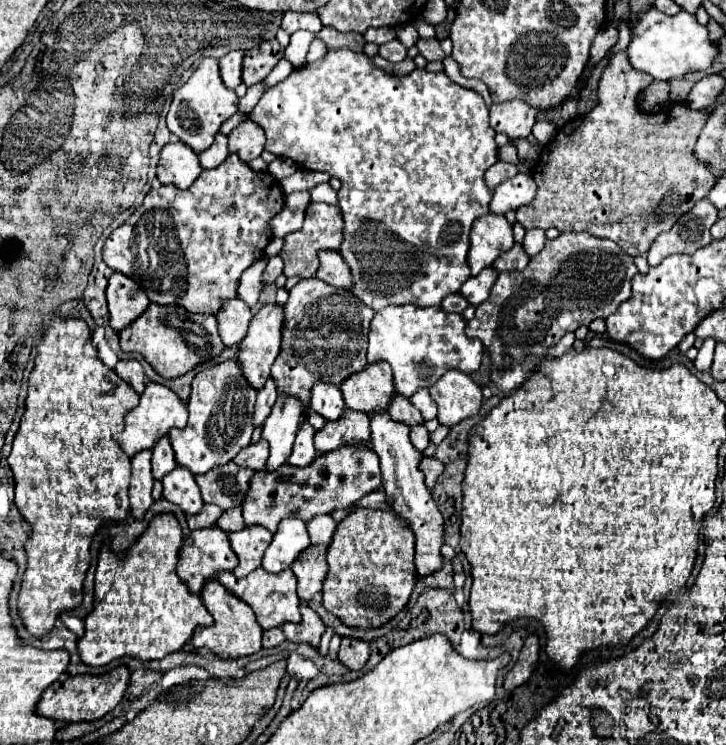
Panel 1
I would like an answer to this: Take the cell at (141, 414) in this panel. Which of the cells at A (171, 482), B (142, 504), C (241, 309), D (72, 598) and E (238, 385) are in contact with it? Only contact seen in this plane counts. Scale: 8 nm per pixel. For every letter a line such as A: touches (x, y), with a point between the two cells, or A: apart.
A: apart
B: touches (141, 450)
C: apart
D: touches (122, 430)
E: touches (184, 426)

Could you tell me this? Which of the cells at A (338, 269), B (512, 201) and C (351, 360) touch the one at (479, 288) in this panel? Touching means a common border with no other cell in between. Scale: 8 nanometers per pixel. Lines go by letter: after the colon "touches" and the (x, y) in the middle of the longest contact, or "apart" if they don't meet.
A: apart
B: apart
C: apart

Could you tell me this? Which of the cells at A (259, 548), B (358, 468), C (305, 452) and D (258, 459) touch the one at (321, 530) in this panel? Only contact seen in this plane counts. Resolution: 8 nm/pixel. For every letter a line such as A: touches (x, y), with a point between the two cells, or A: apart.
A: apart
B: touches (317, 515)
C: apart
D: apart

